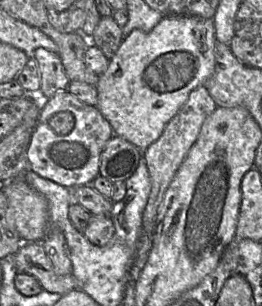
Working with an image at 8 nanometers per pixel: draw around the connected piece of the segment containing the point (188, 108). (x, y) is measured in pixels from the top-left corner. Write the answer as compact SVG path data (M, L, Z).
M205 86L192 90L179 112L166 124L161 136L144 152L144 158L151 180L151 191L142 216L142 232L153 233L158 208L164 194L185 159L190 148L196 142L205 119L217 108Z

